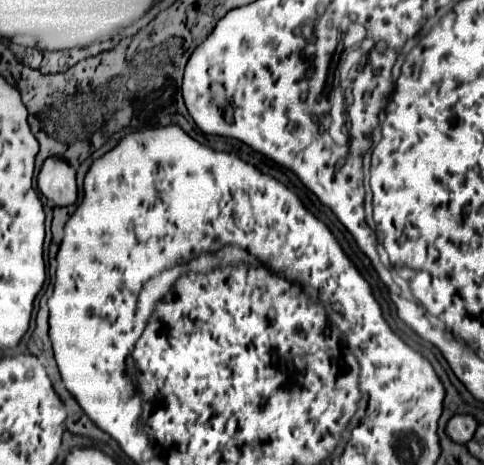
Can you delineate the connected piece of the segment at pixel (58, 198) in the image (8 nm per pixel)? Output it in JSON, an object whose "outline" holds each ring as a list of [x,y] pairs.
{"outline":[[[49,157],[37,175],[37,187],[55,205],[71,205],[77,199],[75,169],[63,159]]]}

